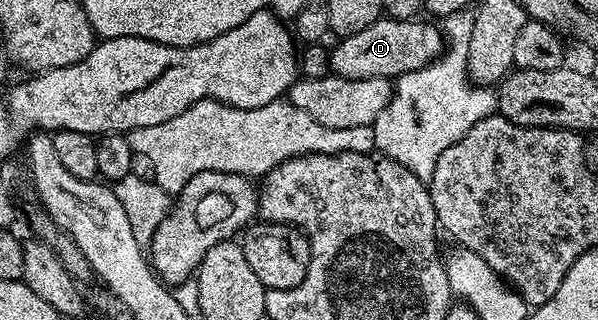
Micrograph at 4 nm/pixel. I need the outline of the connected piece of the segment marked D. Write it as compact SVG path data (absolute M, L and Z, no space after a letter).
M380 18L356 34L341 37L338 45L329 49L331 73L343 76L345 80L363 80L373 76L397 78L428 66L444 51L444 32L439 25L437 28L434 24L421 24L420 21L418 18Z

